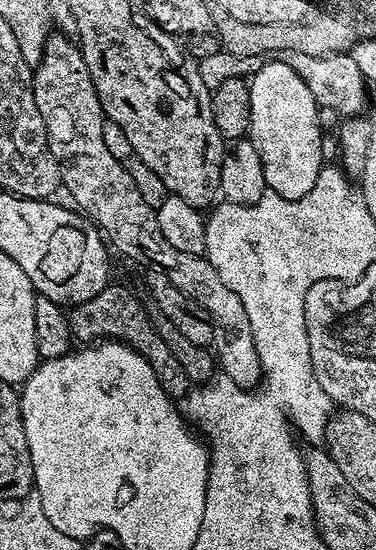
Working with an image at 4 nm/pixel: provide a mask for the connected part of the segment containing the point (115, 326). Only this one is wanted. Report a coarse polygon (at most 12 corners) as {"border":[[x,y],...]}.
{"border":[[105,287],[67,318],[74,340],[116,341],[149,362],[170,397],[183,365],[131,288]]}

